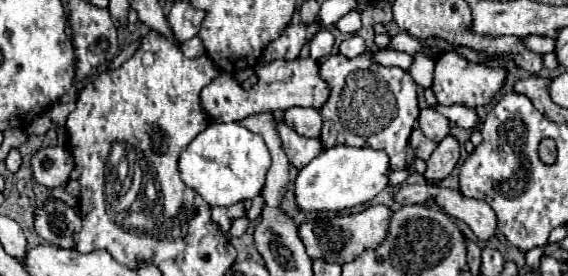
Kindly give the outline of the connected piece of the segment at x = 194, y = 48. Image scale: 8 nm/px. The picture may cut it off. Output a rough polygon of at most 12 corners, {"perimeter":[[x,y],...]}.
{"perimeter":[[199,36],[181,44],[187,58],[205,54],[203,40]]}

